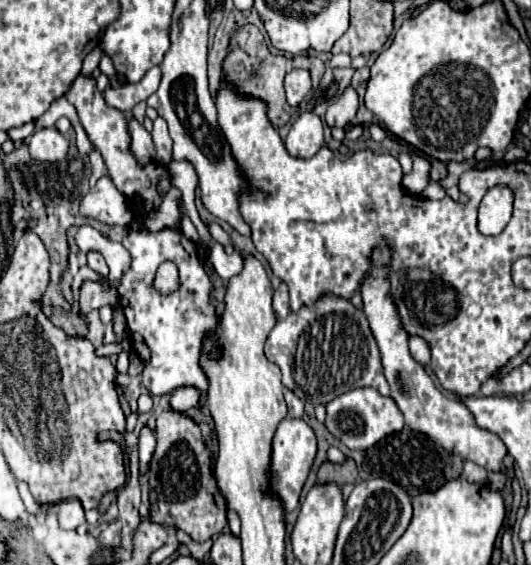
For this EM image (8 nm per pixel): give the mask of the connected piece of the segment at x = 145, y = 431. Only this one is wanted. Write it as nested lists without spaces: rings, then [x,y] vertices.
[[[146,425],[142,427],[140,431],[140,441],[138,441],[138,453],[140,453],[140,471],[146,471],[148,469],[148,463],[150,463],[150,457],[152,457],[152,451],[156,447],[156,439],[154,439],[154,431],[148,429]]]

